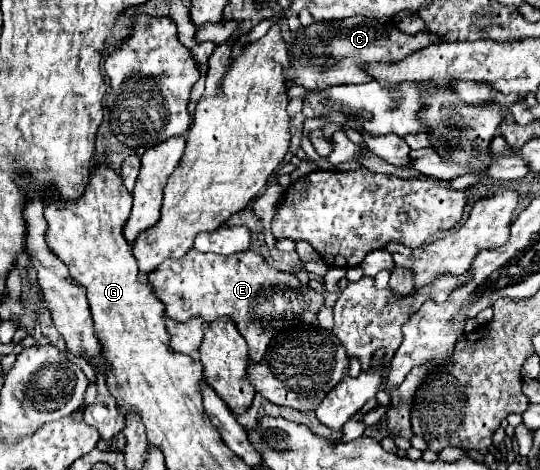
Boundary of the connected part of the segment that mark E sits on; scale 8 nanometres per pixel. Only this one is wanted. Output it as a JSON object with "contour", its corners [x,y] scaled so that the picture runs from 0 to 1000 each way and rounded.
{"contour":[[[350,530],[339,551],[309,551],[272,585],[291,632],[309,649],[309,674],[343,687],[372,674],[391,687],[402,674],[424,674],[461,734],[461,764],[483,772],[506,717],[543,687],[587,687],[587,666],[602,649],[594,623],[561,611],[539,581],[502,568],[480,538],[454,534],[424,547],[369,538]]]}

